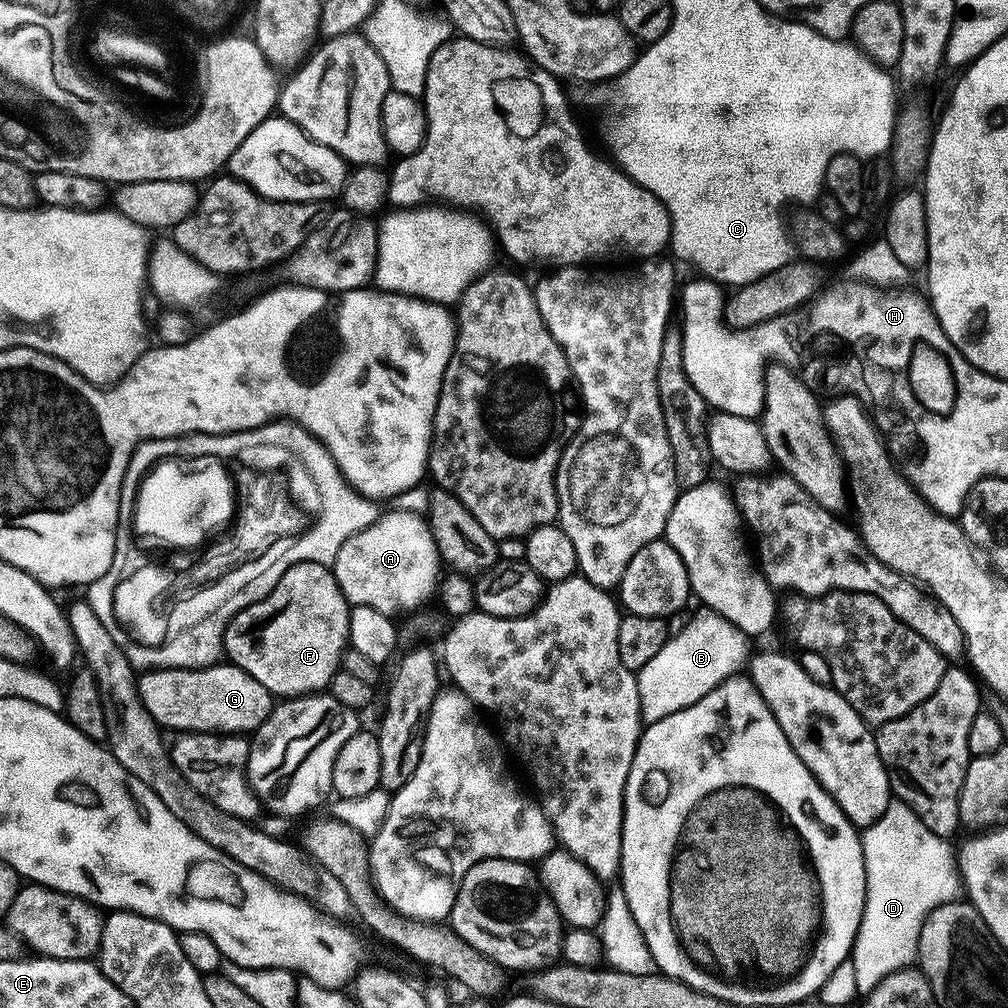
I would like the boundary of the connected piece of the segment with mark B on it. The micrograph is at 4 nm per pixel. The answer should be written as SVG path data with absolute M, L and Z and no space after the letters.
M715 614L703 615L693 615L688 625L669 638L662 646L662 650L658 650L658 654L654 654L654 658L650 658L650 662L646 662L646 666L642 666L636 672L636 685L640 695L640 714L645 721L661 720L670 714L689 708L691 704L698 702L706 694L710 694L710 690L717 688L723 680L737 675L743 669L740 668L743 664L745 667L749 663L749 637L745 636L722 616Z

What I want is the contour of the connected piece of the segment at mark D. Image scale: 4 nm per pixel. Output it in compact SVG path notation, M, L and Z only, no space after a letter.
M893 799L889 803L888 809L882 813L872 824L867 825L862 832L862 843L864 846L864 869L866 870L866 894L864 895L864 913L860 919L860 929L856 932L856 940L852 944L850 959L854 962L854 979L858 981L856 987L857 993L867 994L871 992L882 978L889 976L891 972L896 972L899 968L909 967L917 959L918 949L920 947L920 931L922 926L928 920L928 916L934 909L943 904L953 903L957 899L956 896L962 892L962 872L958 867L958 856L945 837L934 834L924 825L918 818L918 814L914 814L914 810L910 810L910 806L906 806L902 801Z

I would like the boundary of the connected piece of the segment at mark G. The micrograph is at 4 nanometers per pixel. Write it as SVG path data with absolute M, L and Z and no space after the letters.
M216 662L206 668L160 668L148 670L139 677L140 697L146 710L161 729L176 728L181 732L210 732L213 734L252 734L268 721L274 707L272 693L237 664Z

